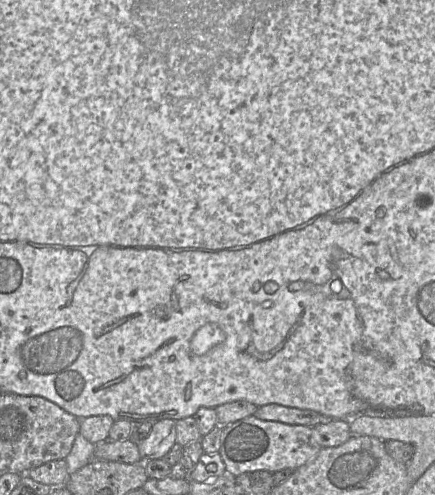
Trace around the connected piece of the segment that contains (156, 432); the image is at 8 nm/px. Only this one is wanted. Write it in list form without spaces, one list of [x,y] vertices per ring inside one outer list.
[[[162,419],[153,423],[149,436],[138,445],[141,462],[162,459],[175,443],[175,420]]]

